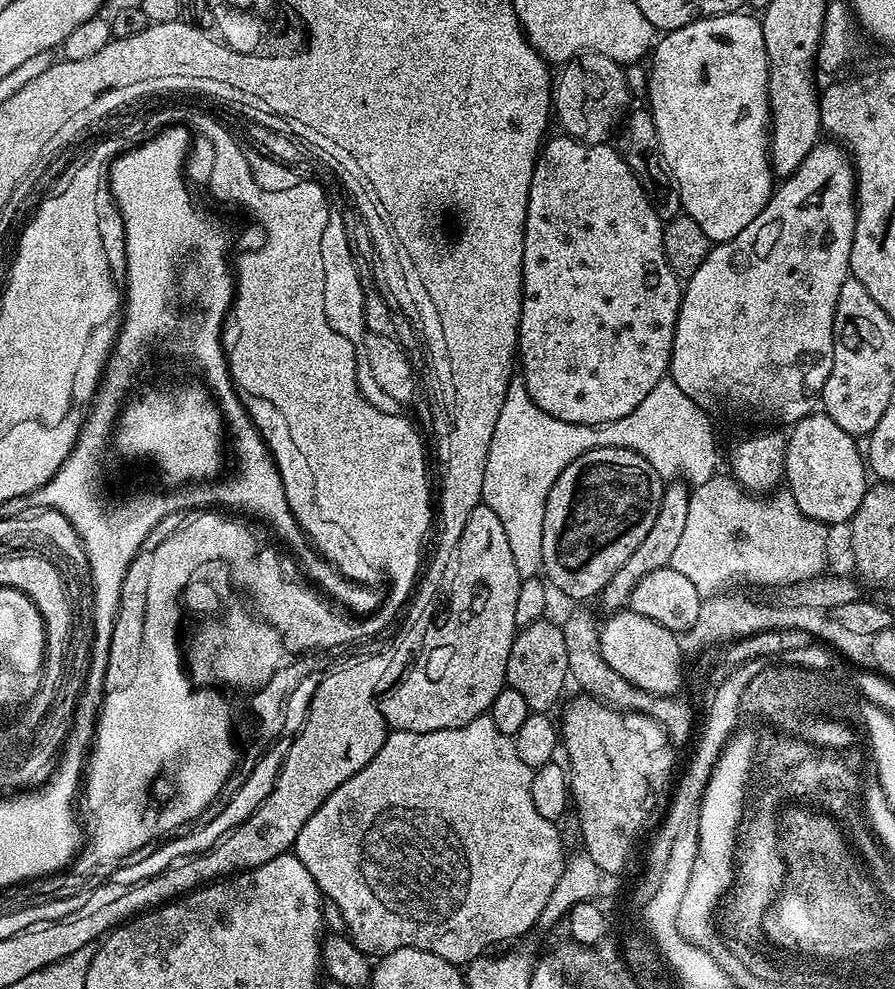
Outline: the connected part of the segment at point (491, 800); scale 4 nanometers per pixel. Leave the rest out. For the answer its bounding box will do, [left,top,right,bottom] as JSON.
[294,714,566,966]

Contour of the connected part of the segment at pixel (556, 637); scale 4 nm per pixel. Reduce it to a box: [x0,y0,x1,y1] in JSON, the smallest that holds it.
[506,620,570,713]

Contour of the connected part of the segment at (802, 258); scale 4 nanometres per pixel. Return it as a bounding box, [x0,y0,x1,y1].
[670,142,856,426]

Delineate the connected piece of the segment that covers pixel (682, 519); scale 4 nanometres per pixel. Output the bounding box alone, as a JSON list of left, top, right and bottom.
[598,483,692,614]

